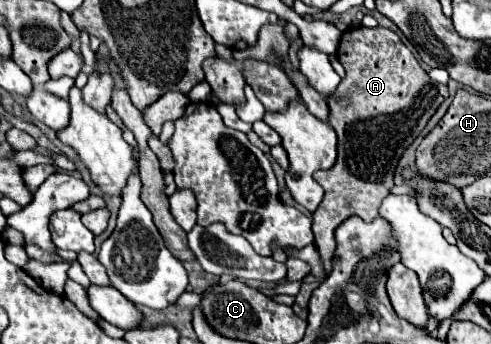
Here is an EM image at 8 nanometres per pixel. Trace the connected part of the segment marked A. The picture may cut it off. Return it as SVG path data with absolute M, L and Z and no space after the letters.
M384 27L346 29L342 33L336 55L346 71L346 77L336 87L336 93L332 93L332 97L326 97L326 101L328 101L328 109L330 109L328 123L338 133L338 159L332 169L314 173L316 181L324 189L324 199L312 215L314 245L318 247L320 261L322 261L326 275L330 275L330 271L332 271L330 261L332 261L334 247L336 247L336 243L332 243L336 227L352 215L358 215L364 221L372 221L378 217L378 207L380 207L382 199L388 195L388 189L394 185L392 177L396 171L396 163L402 157L402 151L420 135L420 131L426 127L428 119L436 113L440 103L448 97L448 87L432 81L428 77L428 73L420 67L416 57L410 53L410 49L390 29L384 29Z

